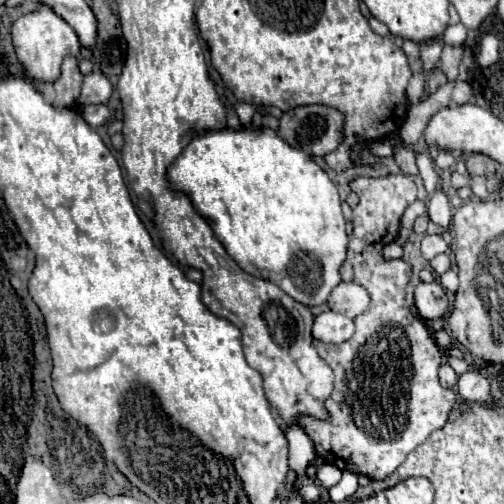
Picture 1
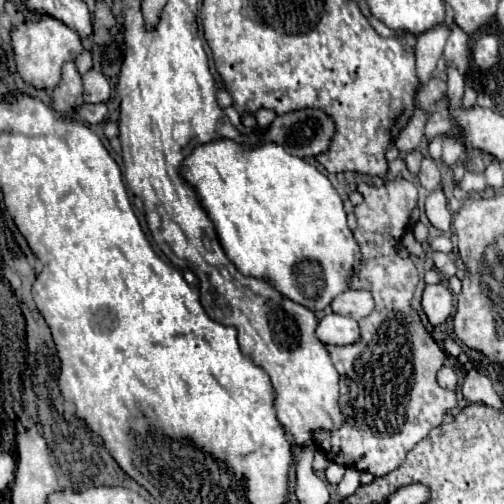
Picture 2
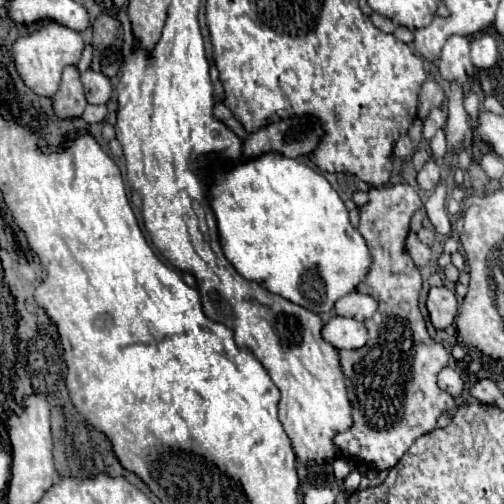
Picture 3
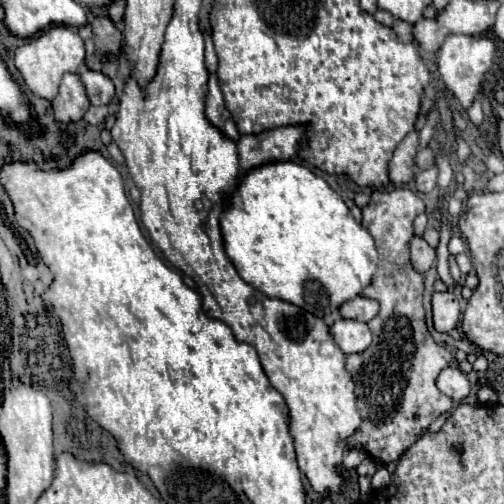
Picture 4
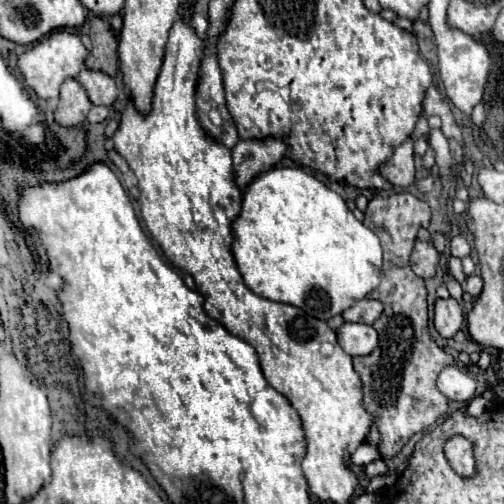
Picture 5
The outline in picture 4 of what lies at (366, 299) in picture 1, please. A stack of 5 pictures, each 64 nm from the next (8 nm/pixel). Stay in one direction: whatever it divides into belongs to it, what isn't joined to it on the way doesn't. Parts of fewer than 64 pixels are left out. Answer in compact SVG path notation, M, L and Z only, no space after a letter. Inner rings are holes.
M356 296L352 300L348 300L348 304L340 306L340 314L342 318L350 318L350 320L360 320L360 322L368 322L378 314L380 304L376 300L364 298L364 296Z

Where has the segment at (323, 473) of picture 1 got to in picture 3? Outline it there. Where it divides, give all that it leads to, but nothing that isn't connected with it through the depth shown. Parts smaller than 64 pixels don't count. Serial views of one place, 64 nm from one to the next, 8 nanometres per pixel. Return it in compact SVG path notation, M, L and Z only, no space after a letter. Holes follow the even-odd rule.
M336 458L334 460L334 464L332 464L332 474L334 474L334 478L336 480L342 480L348 472L350 472L350 468L354 466L354 462L352 460L346 460L346 458Z

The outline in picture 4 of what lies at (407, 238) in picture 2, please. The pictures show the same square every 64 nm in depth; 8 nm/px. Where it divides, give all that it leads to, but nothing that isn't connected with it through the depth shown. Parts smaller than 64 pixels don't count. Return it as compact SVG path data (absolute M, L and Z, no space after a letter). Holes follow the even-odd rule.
M414 236L410 240L410 258L412 258L412 266L418 272L426 272L436 260L436 250L430 248L422 238Z

